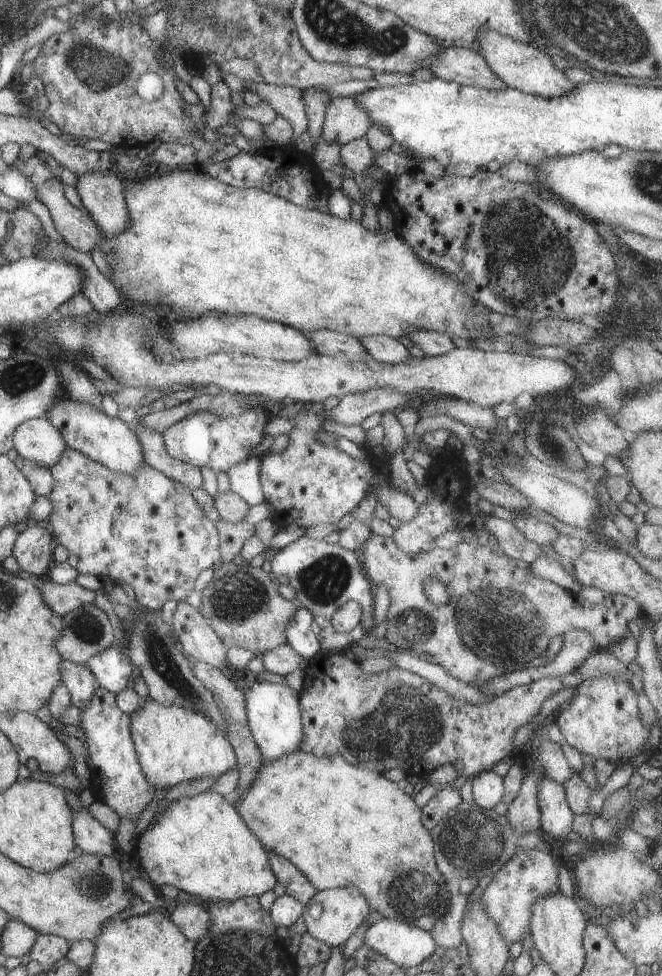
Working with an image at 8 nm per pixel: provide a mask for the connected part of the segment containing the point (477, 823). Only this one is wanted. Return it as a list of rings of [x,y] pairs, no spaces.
[[[459,803],[449,810],[430,830],[435,845],[436,867],[446,880],[447,891],[456,894],[461,877],[479,878],[496,873],[519,846],[522,849],[547,850],[541,832],[529,831],[524,835],[516,835],[510,829],[505,815],[498,815],[493,809],[481,809],[471,803]]]

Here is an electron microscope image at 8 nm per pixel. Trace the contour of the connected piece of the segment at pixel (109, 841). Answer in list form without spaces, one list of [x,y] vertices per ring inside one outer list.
[[[80,798],[78,801],[82,801],[82,810],[72,812],[74,844],[90,855],[118,855],[113,835],[88,813],[87,799]]]

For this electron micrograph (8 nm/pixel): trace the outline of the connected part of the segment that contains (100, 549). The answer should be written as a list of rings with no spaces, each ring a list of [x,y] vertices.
[[[67,449],[61,452],[60,457],[50,466],[52,474],[52,487],[46,496],[51,502],[51,512],[45,525],[52,533],[57,544],[66,548],[68,557],[66,562],[69,566],[75,568],[78,574],[93,574],[103,582],[113,582],[129,584],[134,590],[135,600],[139,605],[151,611],[158,611],[166,600],[175,600],[179,602],[190,594],[193,582],[200,570],[211,568],[215,570],[222,565],[218,547],[218,532],[214,527],[214,522],[203,515],[203,511],[197,505],[191,496],[191,490],[185,485],[179,484],[170,478],[167,478],[162,472],[155,470],[152,466],[143,463],[137,470],[137,474],[132,477],[123,473],[116,473],[109,470],[106,466],[87,458],[79,451]]]

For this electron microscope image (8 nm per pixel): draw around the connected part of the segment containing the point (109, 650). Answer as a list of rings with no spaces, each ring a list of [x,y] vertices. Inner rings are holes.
[[[108,646],[93,655],[86,664],[99,686],[116,695],[127,686],[132,664],[122,646]]]

